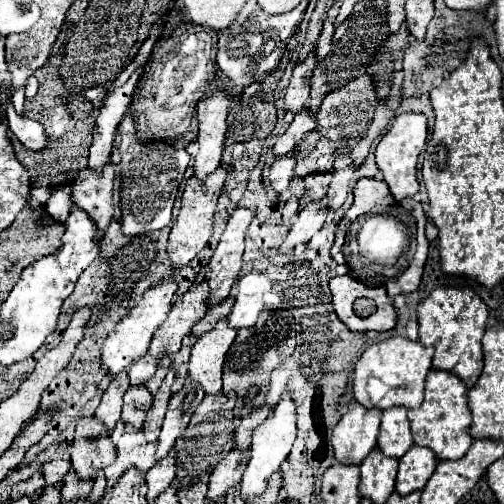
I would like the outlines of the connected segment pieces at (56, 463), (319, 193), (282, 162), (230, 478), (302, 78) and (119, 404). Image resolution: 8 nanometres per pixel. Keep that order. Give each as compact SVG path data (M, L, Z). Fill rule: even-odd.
M65 456L65 458L55 458L55 460L47 462L45 468L43 468L45 484L47 484L47 486L53 486L53 484L61 482L63 476L65 476L69 470L71 470L71 462L69 462L67 456ZM47 478L51 478L51 480L47 480Z
M311 173L303 178L306 192L299 201L299 207L304 208L308 203L319 202L327 193L332 174Z
M283 156L283 158L277 158L273 164L271 164L271 170L269 170L269 182L273 186L273 190L277 194L285 192L287 186L289 186L289 180L293 178L293 168L295 168L295 160L291 156Z
M233 448L213 470L209 478L209 490L207 490L207 500L221 500L231 488L239 486L243 468L249 460L249 452L239 452Z
M311 52L293 70L293 76L289 80L287 94L285 94L285 110L287 112L297 114L307 104L307 98L309 98L309 82L311 82L311 74L313 74L313 68L315 68L315 60L313 58L315 58L315 54Z
M121 372L119 376L115 376L109 384L109 388L105 390L103 398L101 398L101 404L95 412L95 418L101 420L107 428L107 432L113 432L115 424L119 422L121 418L121 408L123 408L123 394L127 392L129 388L129 378L125 372Z

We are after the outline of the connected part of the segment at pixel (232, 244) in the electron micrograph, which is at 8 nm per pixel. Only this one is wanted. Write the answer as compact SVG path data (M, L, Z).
M239 208L233 212L233 216L227 220L227 228L219 240L219 246L211 260L201 268L195 282L207 282L209 284L209 306L221 304L227 296L235 280L239 278L241 270L241 256L243 256L243 240L245 230L253 220L253 212L247 208Z

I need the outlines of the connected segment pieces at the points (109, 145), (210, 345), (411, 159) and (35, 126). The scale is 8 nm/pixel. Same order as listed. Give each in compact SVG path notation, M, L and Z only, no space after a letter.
M143 67L138 68L132 76L117 90L107 94L103 108L97 116L95 122L95 132L93 132L93 144L89 148L89 168L93 172L101 172L113 152L113 140L115 140L115 130L121 122L121 118L127 114L135 82L138 82L143 72Z
M219 320L211 332L195 342L191 350L189 378L195 380L207 396L221 392L223 360L235 336L237 332L229 328L227 320Z
M407 112L407 114L399 114L395 118L395 122L391 124L391 130L381 138L381 142L375 148L377 166L383 172L383 180L387 182L391 194L397 200L415 196L419 192L415 166L417 166L417 158L419 158L421 150L425 148L425 142L427 142L427 118L423 114Z
M11 104L7 106L7 120L9 120L9 130L23 142L25 148L33 152L41 152L47 146L47 134L43 126L25 116L17 116Z

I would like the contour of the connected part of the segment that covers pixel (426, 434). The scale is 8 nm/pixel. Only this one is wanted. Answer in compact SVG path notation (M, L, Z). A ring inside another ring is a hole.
M431 368L427 374L425 400L419 408L409 410L409 422L411 422L413 442L417 446L431 448L439 460L461 458L473 442L473 436L469 434L471 412L467 408L467 388L465 388L463 380L447 370Z

